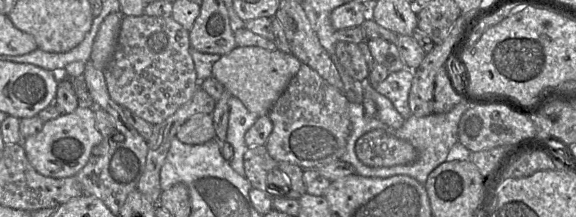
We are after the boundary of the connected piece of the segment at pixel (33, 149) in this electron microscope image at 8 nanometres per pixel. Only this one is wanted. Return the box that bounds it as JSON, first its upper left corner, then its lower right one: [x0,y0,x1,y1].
[21,106,102,179]

